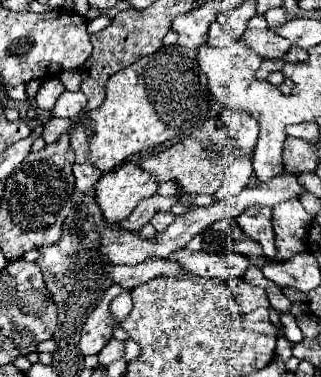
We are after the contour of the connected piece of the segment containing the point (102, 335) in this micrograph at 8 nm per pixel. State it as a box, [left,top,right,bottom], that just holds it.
[79,284,123,356]

